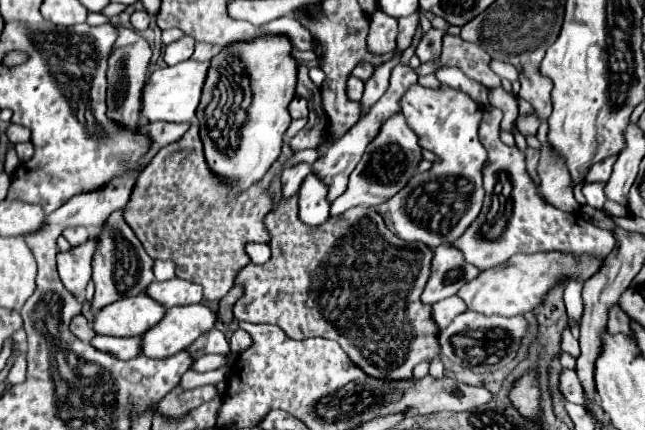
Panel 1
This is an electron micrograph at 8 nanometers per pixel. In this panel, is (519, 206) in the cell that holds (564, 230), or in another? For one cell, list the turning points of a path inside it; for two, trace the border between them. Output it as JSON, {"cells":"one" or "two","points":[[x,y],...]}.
{"cells":"one","points":[[561,223],[559,217]]}

